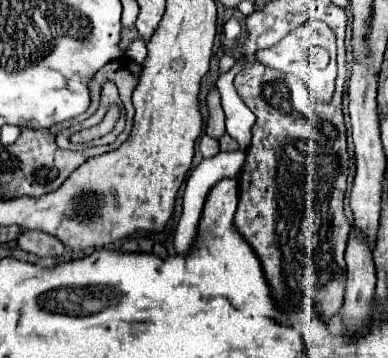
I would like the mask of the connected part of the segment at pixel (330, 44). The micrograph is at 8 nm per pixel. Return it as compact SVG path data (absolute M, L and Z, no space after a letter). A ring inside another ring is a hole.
M322 20L316 21L321 22L306 22L294 28L276 46L260 50L256 56L266 66L280 70L284 80L302 81L314 102L326 102L326 98L330 98L330 94L334 92L334 80L336 80L336 38Z

